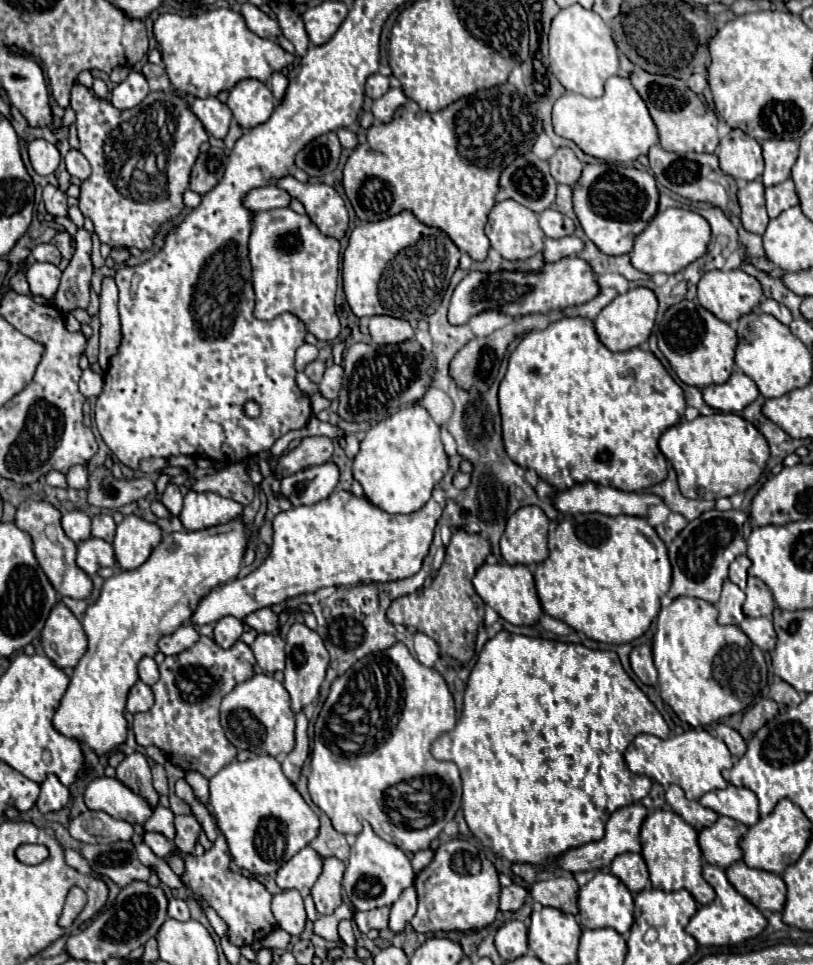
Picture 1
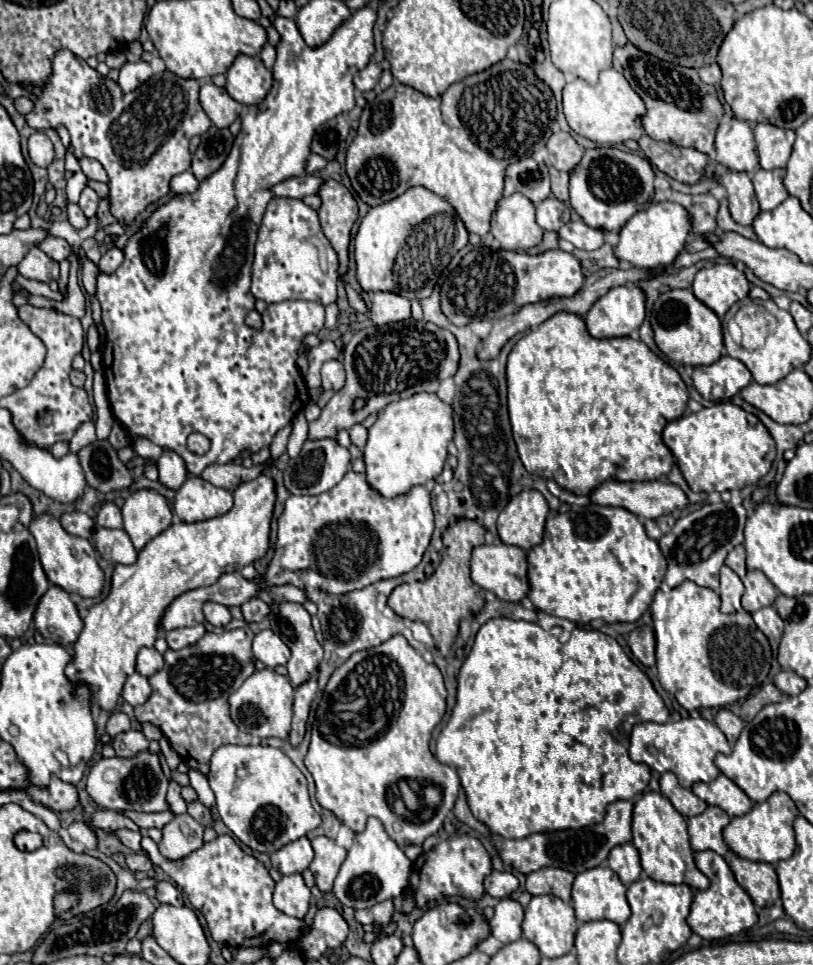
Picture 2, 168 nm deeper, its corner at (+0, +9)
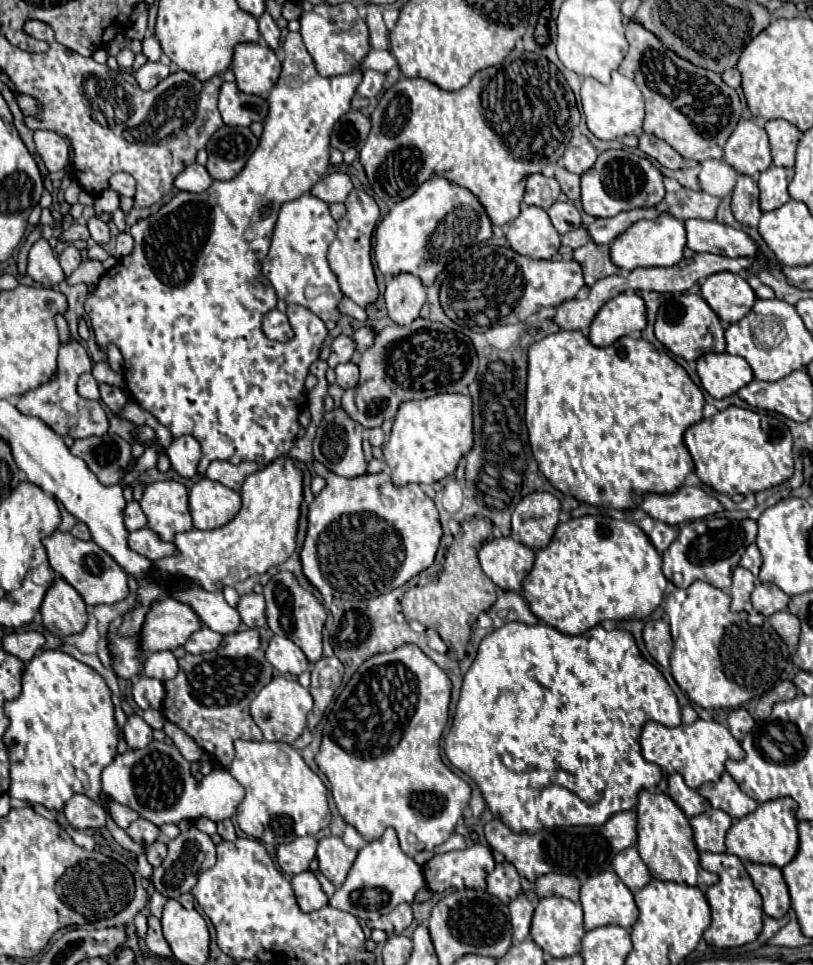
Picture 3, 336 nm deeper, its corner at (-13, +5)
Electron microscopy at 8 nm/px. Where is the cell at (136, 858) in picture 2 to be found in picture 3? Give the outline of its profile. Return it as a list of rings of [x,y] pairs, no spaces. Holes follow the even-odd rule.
[[[155,841],[155,843],[149,847],[149,851],[147,851],[147,861],[149,861],[153,867],[159,867],[161,861],[165,859],[165,855],[167,855],[167,847],[165,847],[165,843]]]

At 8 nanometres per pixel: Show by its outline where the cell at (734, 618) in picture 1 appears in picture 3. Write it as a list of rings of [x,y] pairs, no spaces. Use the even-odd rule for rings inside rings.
[[[737,567],[733,571],[733,585],[729,589],[729,595],[731,595],[731,609],[735,613],[739,611],[749,611],[751,609],[751,593],[753,593],[753,587],[755,587],[755,577],[751,575],[751,571],[743,569],[743,567]]]

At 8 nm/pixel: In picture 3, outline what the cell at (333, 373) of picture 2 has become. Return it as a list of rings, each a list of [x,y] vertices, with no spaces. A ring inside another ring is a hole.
[[[353,363],[337,365],[337,367],[335,367],[335,375],[337,375],[337,385],[339,385],[341,389],[355,387],[357,381],[359,381],[359,371],[357,371],[357,365],[353,365]]]

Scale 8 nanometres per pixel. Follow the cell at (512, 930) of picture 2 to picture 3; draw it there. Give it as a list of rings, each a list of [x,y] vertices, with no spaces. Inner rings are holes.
[[[519,895],[509,903],[511,911],[511,927],[513,927],[513,939],[515,941],[525,941],[529,937],[531,929],[531,919],[533,919],[533,905],[525,895]]]

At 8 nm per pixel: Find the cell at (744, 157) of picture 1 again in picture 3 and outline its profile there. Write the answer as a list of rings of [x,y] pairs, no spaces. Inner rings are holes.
[[[739,121],[725,143],[723,159],[743,175],[755,175],[771,167],[769,139],[755,121]]]

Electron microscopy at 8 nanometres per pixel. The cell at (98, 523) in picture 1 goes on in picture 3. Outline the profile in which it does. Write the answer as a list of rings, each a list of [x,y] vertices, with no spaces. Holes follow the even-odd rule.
[[[137,501],[127,503],[127,507],[125,507],[125,527],[129,531],[137,531],[137,529],[143,529],[145,525],[147,525],[147,521],[145,521],[145,515],[141,513],[139,503]]]

